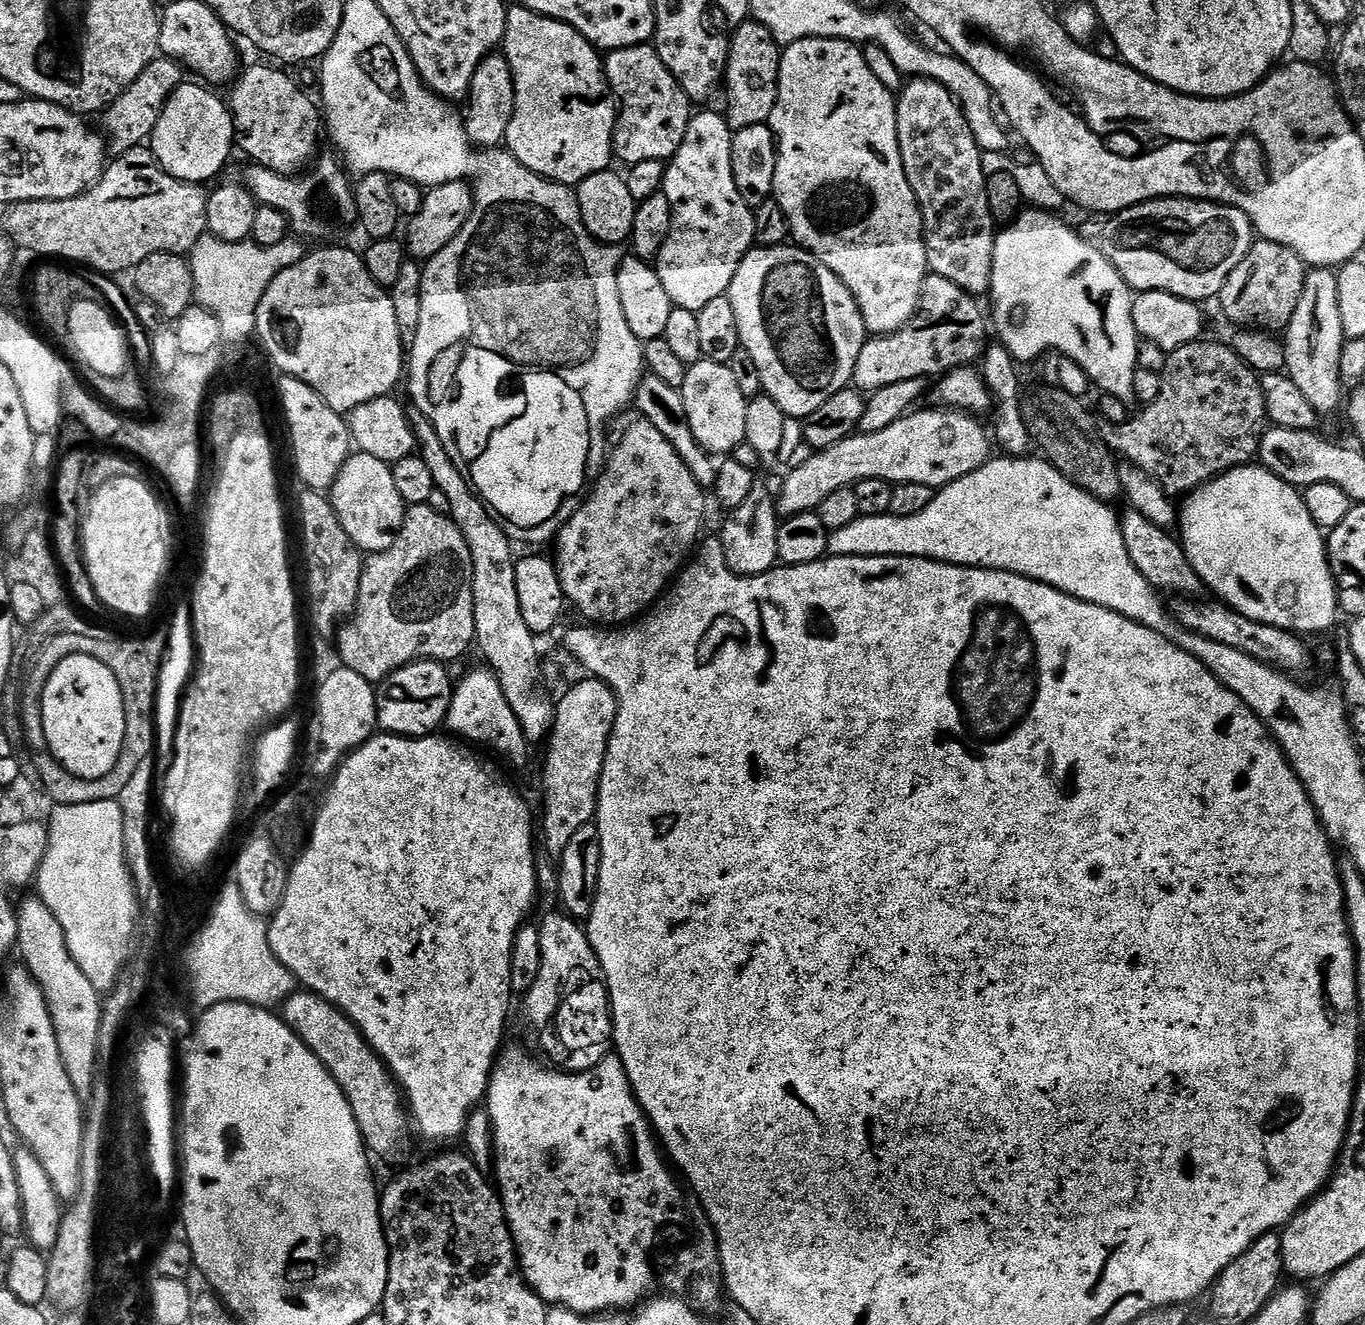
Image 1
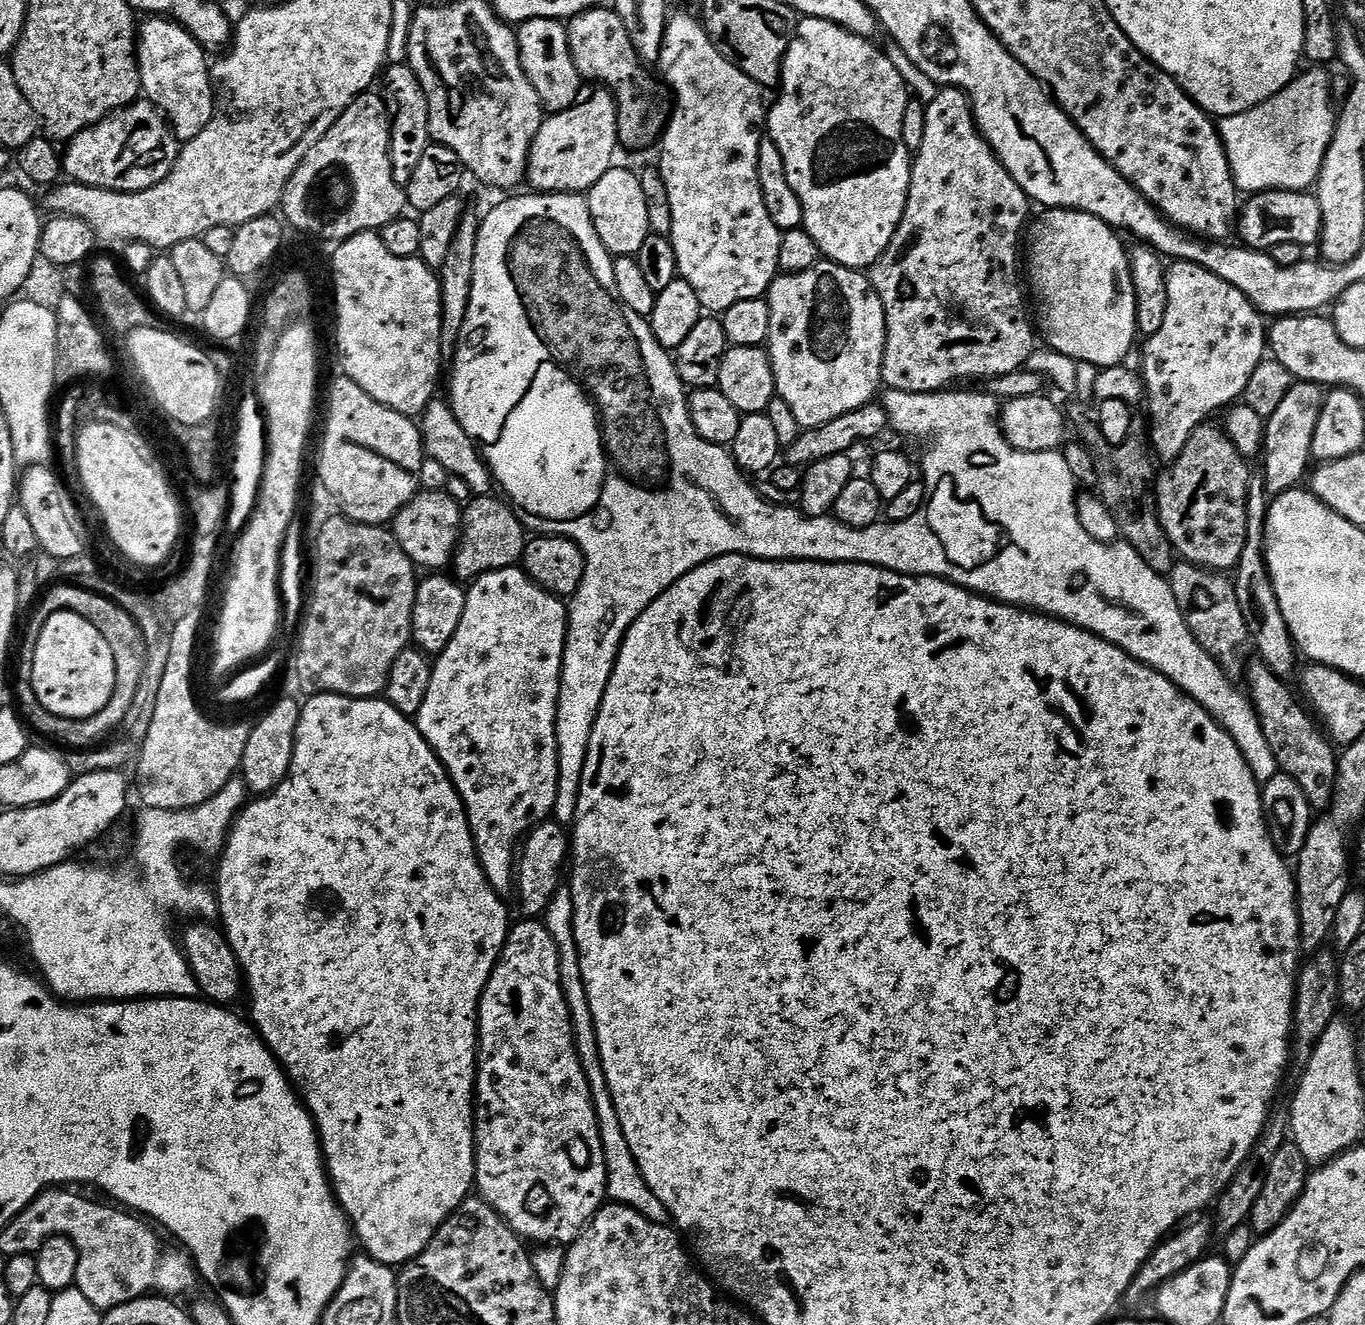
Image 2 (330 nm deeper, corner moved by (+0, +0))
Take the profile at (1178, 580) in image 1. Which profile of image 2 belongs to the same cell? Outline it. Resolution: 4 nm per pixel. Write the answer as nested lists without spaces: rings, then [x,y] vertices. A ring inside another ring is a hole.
[[[1255,662],[1248,668],[1246,692],[1256,708],[1262,734],[1266,734],[1266,742],[1270,742],[1270,750],[1274,750],[1277,765],[1292,776],[1310,801],[1316,802],[1319,796],[1331,797],[1336,785],[1338,752],[1332,741],[1318,727],[1309,709],[1298,699],[1297,693],[1295,691],[1292,693],[1286,685],[1288,684],[1283,679],[1275,676],[1261,662]]]

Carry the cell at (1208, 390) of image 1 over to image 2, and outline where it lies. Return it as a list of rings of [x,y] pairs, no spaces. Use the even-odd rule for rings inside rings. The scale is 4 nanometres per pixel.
[[[1205,422],[1194,429],[1178,458],[1165,468],[1156,488],[1154,484],[1154,511],[1175,555],[1221,574],[1235,569],[1246,546],[1249,461],[1232,445],[1223,427]]]

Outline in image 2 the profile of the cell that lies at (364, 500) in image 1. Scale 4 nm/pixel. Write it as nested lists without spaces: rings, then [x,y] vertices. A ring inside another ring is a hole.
[[[423,490],[416,493],[416,496],[407,506],[400,509],[396,519],[390,525],[390,531],[395,536],[398,546],[411,558],[412,563],[420,570],[444,570],[449,567],[453,559],[456,546],[460,543],[460,533],[462,531],[462,506],[454,498],[450,498],[448,493],[425,492]]]

